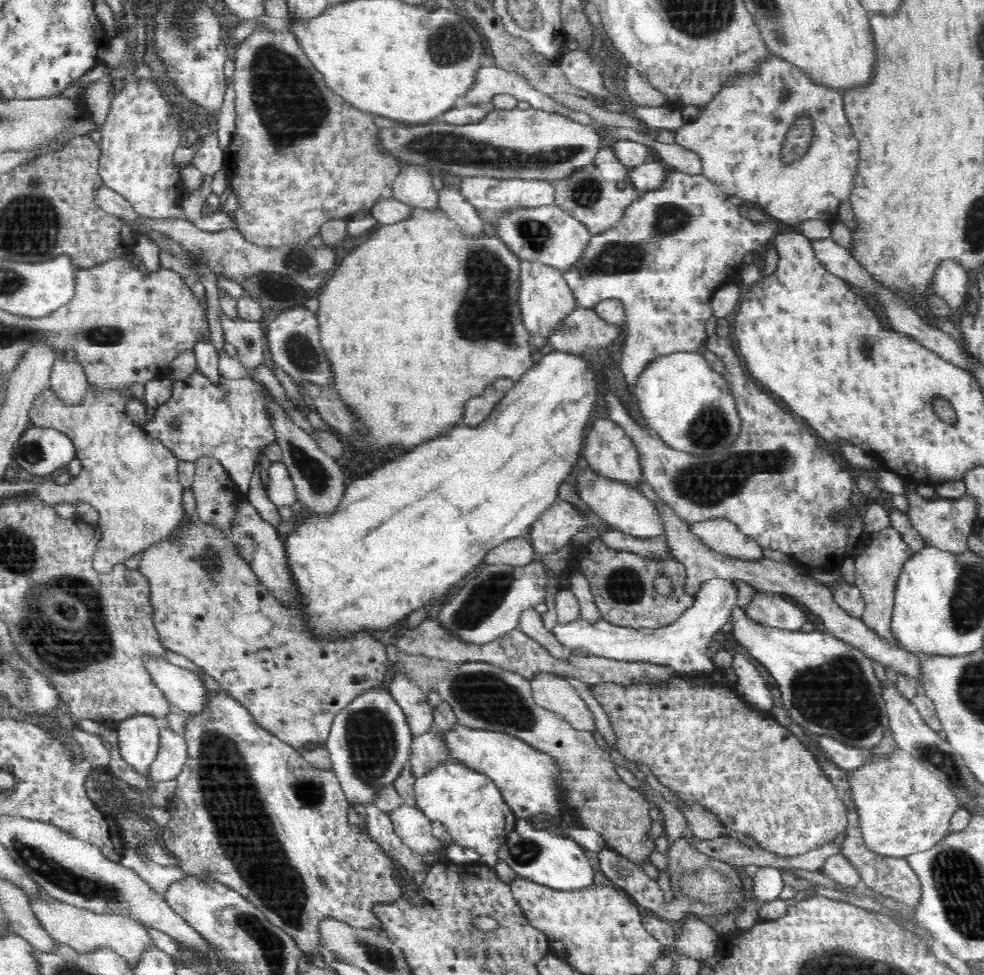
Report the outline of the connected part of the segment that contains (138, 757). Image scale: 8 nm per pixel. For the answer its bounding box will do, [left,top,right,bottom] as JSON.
[116,712,162,777]

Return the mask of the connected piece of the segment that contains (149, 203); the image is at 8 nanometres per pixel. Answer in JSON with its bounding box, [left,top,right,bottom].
[97,80,184,218]

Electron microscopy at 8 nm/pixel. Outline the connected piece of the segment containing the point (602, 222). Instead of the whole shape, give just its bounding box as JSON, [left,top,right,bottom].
[554,144,643,235]

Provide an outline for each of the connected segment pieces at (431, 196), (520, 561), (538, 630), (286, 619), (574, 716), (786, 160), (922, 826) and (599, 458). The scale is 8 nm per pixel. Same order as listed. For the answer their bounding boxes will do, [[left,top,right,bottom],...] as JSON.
[[393,165,442,213],[484,535,538,567],[517,608,571,658],[137,517,388,771],[530,672,596,730],[780,115,814,164],[849,750,966,860],[583,417,641,486]]

